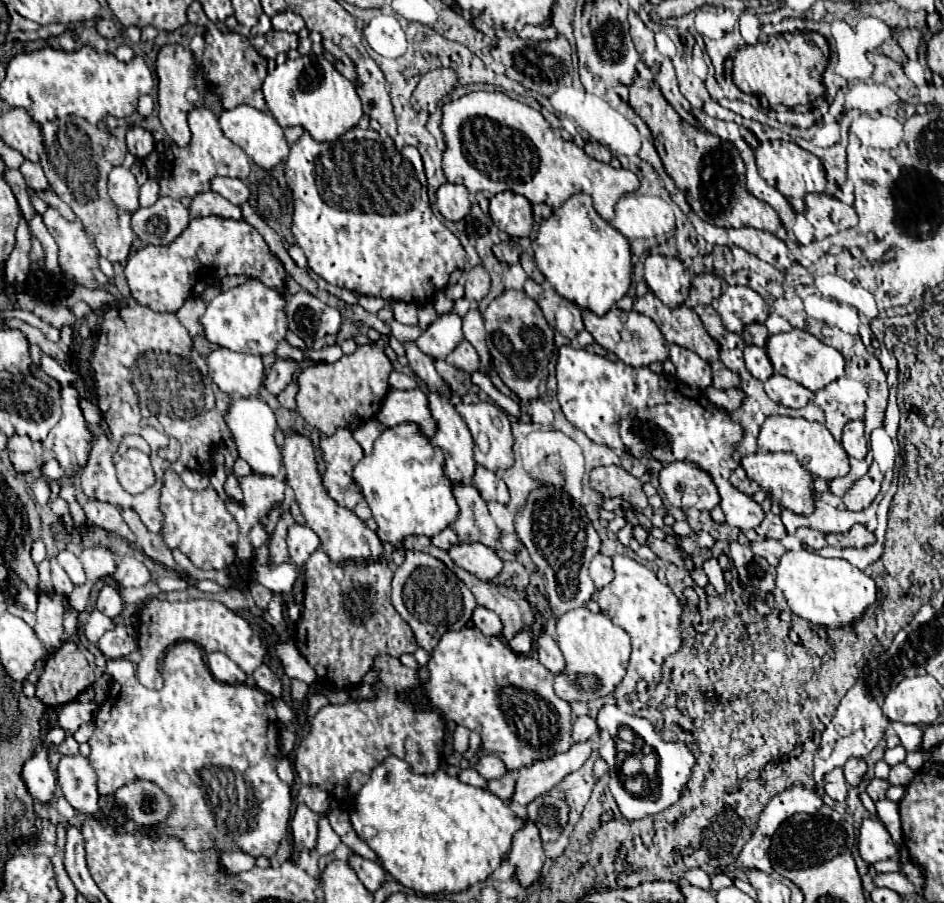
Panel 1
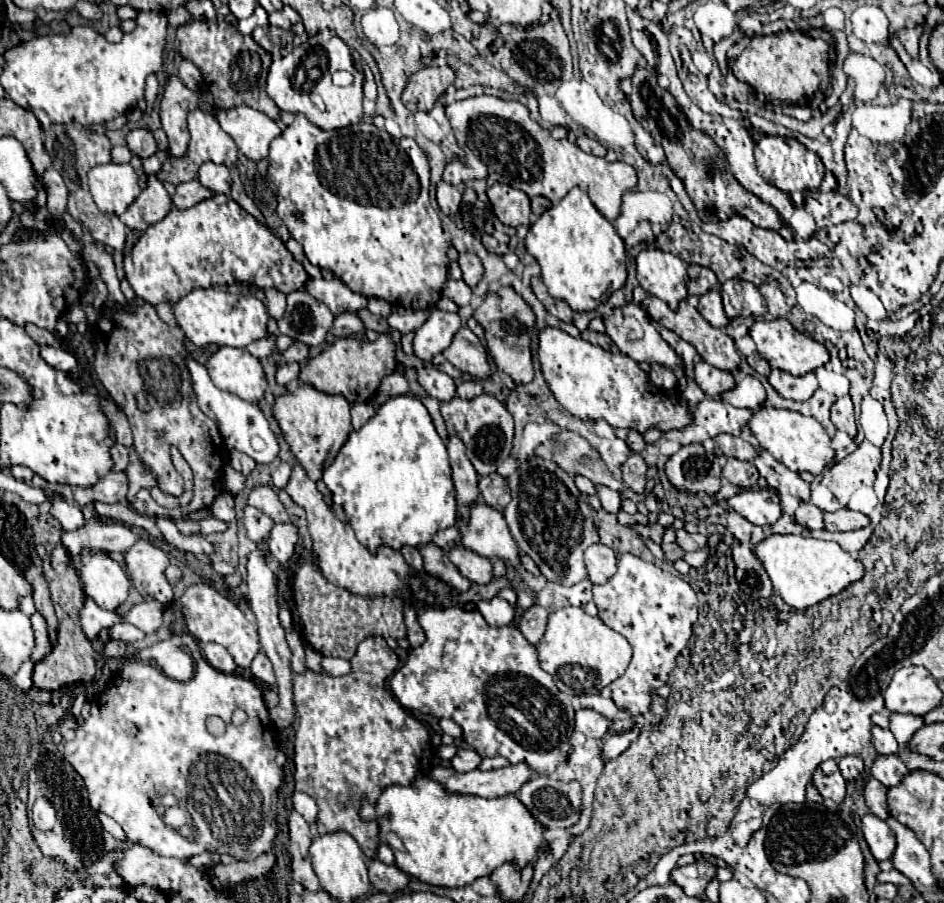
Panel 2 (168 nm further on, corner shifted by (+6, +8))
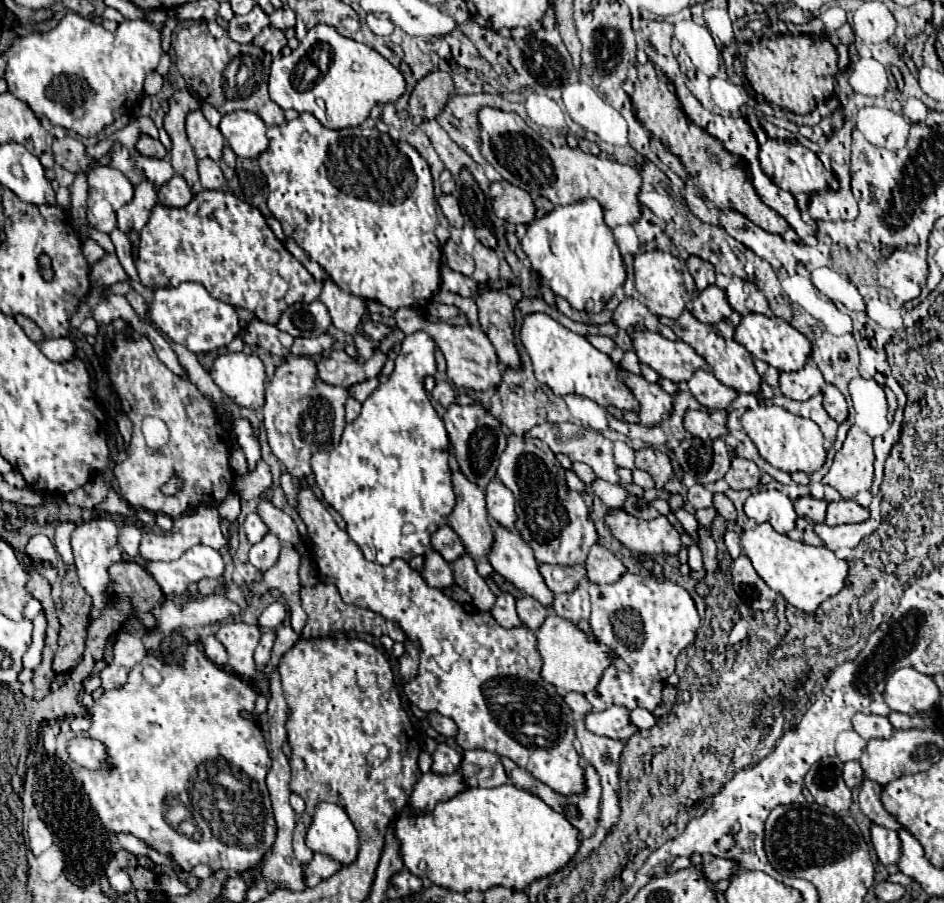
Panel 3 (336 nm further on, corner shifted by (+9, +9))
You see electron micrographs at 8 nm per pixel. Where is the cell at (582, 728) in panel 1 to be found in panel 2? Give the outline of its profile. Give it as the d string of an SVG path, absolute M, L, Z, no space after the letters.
M577 709L577 713L575 713L575 729L585 733L587 737L601 739L611 729L611 721L607 717L603 717L603 715L599 715L597 711Z

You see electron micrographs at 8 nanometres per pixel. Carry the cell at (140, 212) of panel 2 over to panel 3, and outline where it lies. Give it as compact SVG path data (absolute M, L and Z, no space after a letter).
M142 178L142 182L134 186L134 200L118 210L118 228L122 232L130 232L130 230L140 232L148 222L156 202L158 202L158 192L154 182Z

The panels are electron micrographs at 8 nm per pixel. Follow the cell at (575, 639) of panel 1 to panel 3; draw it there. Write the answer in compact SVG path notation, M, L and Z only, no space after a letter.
M550 614L544 620L544 624L536 632L536 638L538 638L538 652L544 660L540 674L544 674L546 682L552 682L556 688L564 692L586 694L594 690L604 670L614 664L614 658L618 658L618 654L610 646L606 646L598 636L594 636L592 632L586 634L572 620L556 614Z

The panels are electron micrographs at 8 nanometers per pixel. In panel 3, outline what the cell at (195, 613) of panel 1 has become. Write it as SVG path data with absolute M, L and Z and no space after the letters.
M224 622L220 624L216 638L224 644L228 652L228 664L232 670L244 678L258 678L252 654L260 642L260 630L246 622Z

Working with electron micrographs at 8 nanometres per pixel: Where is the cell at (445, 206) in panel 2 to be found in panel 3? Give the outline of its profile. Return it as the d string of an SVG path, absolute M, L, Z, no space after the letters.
M442 194L438 198L438 206L442 208L444 216L448 218L448 222L456 228L462 228L462 214L460 214L460 206L458 206L458 200L452 196L452 194Z

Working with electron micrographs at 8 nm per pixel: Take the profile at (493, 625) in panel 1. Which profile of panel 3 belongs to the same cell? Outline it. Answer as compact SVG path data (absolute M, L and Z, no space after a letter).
M504 592L504 594L500 594L500 596L496 598L496 604L494 604L492 610L490 610L490 614L494 616L494 620L496 620L500 626L504 626L504 628L522 626L520 618L518 618L518 614L516 614L514 602L516 602L514 596L508 594L508 592Z

